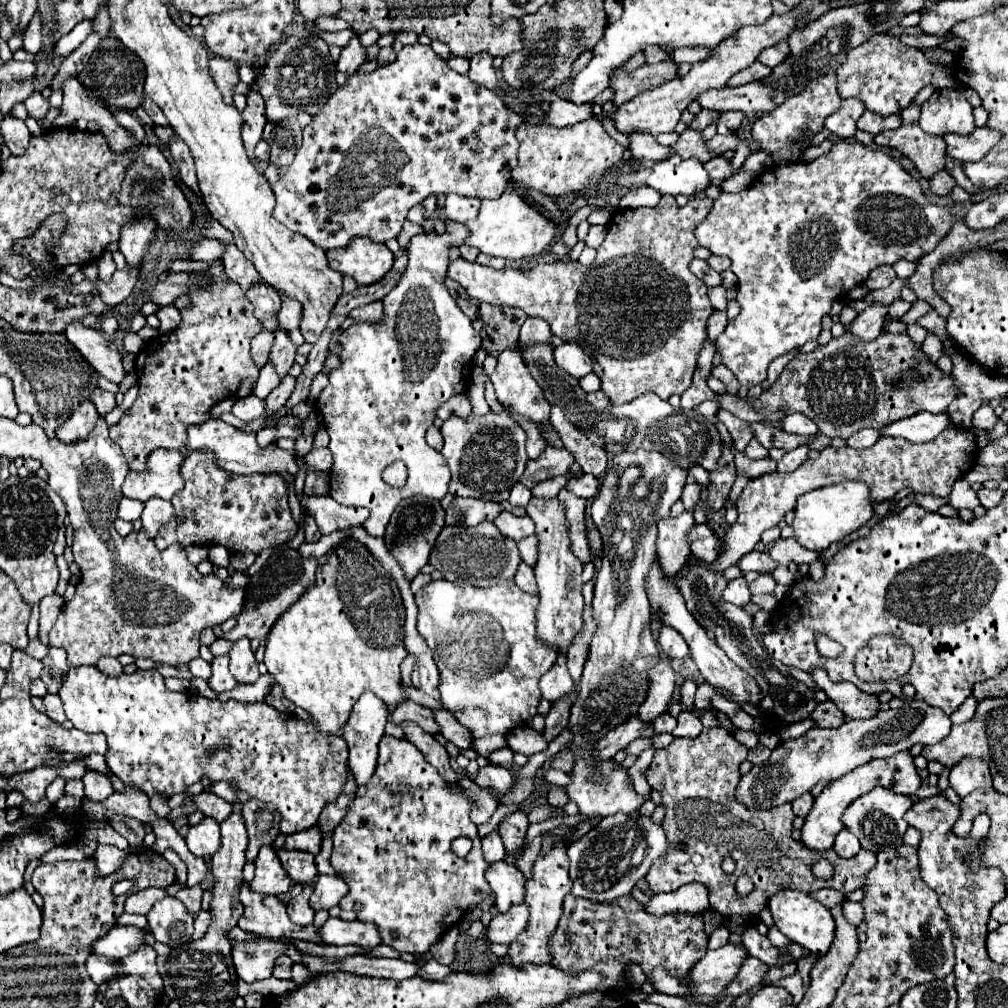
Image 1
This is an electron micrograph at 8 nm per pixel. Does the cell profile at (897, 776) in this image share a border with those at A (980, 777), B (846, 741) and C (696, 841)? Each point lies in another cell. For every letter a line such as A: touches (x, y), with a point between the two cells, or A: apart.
A: apart
B: touches (868, 762)
C: touches (814, 850)

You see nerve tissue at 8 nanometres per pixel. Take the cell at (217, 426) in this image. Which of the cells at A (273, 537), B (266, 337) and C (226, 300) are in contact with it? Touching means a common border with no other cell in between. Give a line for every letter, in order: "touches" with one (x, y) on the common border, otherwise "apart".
A: touches (229, 471)
B: apart
C: touches (187, 431)

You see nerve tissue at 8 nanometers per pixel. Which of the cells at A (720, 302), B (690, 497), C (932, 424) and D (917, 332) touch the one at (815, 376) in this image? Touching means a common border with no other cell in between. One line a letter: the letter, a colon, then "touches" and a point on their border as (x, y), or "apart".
A: apart
B: apart
C: touches (912, 416)
D: touches (912, 340)

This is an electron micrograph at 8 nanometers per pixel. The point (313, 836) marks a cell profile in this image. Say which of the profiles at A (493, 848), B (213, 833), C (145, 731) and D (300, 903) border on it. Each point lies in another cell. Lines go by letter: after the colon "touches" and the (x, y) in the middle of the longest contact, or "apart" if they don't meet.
A: apart
B: apart
C: touches (301, 830)
D: apart

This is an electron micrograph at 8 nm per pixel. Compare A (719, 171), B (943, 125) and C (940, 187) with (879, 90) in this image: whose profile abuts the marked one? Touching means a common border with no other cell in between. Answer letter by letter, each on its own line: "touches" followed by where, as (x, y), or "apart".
A: apart
B: touches (946, 87)
C: apart

